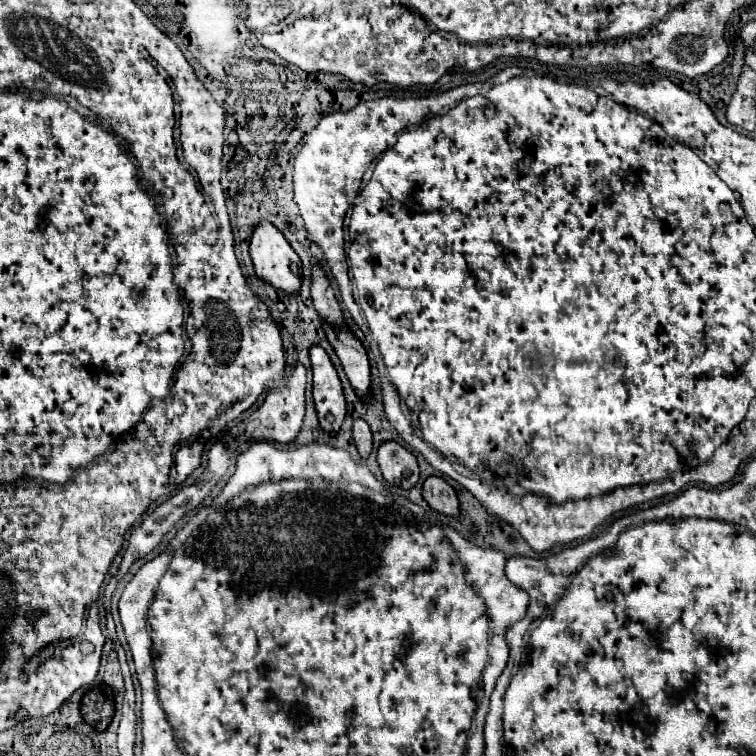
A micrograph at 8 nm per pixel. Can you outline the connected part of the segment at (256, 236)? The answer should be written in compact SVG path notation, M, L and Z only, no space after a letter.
M262 221L256 225L252 239L250 239L250 255L254 261L254 271L256 275L272 285L276 291L288 293L288 295L298 295L302 287L302 261L300 257L292 251L290 243L284 239L284 235L268 221Z

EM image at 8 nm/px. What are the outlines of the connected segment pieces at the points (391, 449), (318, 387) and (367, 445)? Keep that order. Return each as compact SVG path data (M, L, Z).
M382 443L378 449L378 465L390 485L412 489L418 483L418 461L414 453L404 449L400 443Z
M314 345L310 349L310 359L314 371L314 403L320 427L324 429L324 433L336 435L346 417L346 399L340 379L322 347Z
M356 419L354 421L354 443L356 443L356 449L360 453L360 457L368 457L372 453L372 431L368 427L368 423L364 419Z

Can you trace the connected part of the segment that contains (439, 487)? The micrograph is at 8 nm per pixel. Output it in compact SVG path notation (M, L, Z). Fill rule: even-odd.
M428 477L424 481L422 497L434 511L442 515L448 515L448 517L460 515L460 503L458 503L456 491L440 477Z

